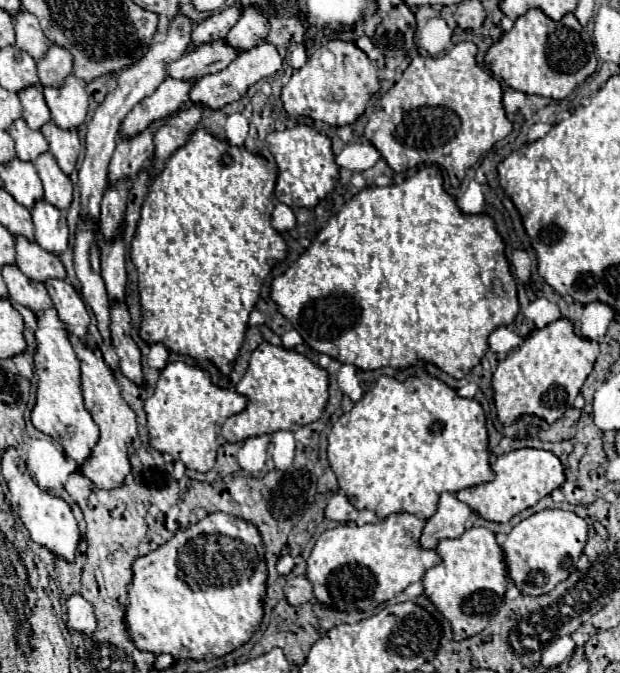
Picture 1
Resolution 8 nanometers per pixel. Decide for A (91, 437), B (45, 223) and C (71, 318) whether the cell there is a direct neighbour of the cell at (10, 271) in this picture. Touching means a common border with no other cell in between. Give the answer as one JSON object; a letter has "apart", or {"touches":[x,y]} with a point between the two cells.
{"A":{"touches":[44,308]},"B":"apart","C":{"touches":[48,293]}}

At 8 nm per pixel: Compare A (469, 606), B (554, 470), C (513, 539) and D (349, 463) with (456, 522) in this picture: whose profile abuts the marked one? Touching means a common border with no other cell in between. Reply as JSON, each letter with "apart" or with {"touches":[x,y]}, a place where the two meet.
{"A":{"touches":[450,537]},"B":{"touches":[465,503]},"C":"apart","D":{"touches":[438,501]}}

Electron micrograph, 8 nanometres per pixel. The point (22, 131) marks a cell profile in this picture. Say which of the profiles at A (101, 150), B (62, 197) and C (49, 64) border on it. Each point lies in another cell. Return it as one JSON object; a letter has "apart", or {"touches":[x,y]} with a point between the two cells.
{"A":"apart","B":{"touches":[40,154]},"C":"apart"}

